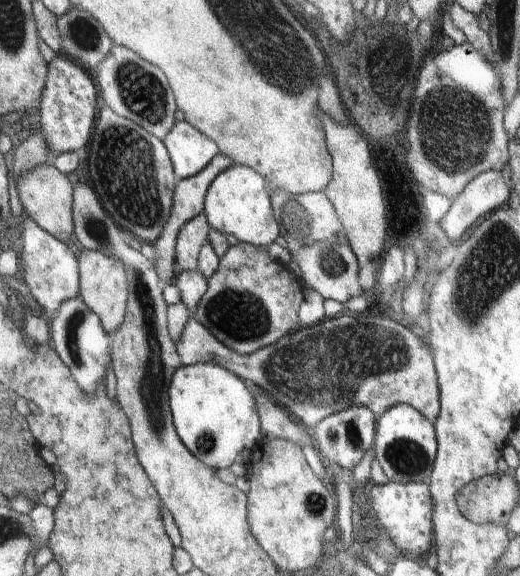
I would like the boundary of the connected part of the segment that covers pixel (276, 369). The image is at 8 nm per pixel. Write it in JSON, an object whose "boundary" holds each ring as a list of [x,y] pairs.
{"boundary":[[[192,317],[177,347],[184,366],[216,363],[250,384],[258,383],[313,432],[324,419],[354,405],[364,405],[381,417],[392,407],[407,404],[432,424],[440,412],[437,373],[429,347],[410,329],[386,317],[327,319],[252,355],[234,351]]]}

